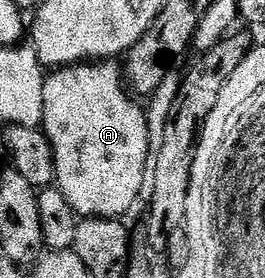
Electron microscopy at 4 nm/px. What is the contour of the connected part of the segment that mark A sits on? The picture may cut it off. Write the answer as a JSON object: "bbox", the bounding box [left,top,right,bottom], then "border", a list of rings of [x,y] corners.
{"bbox":[42,61,148,220],"border":[[[96,61],[91,65],[73,65],[68,68],[56,69],[44,80],[44,122],[42,132],[52,147],[53,165],[55,167],[54,183],[61,195],[64,195],[68,202],[69,209],[73,216],[81,220],[119,220],[132,206],[140,199],[140,190],[145,190],[148,157],[148,117],[145,108],[135,107],[128,100],[129,92],[126,90],[125,80],[122,78],[121,68],[112,61]]]}

